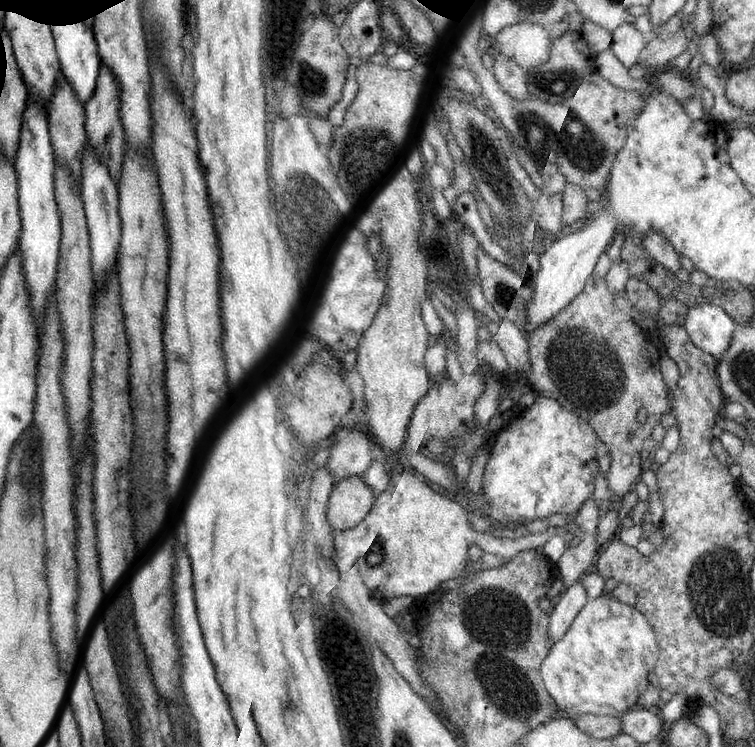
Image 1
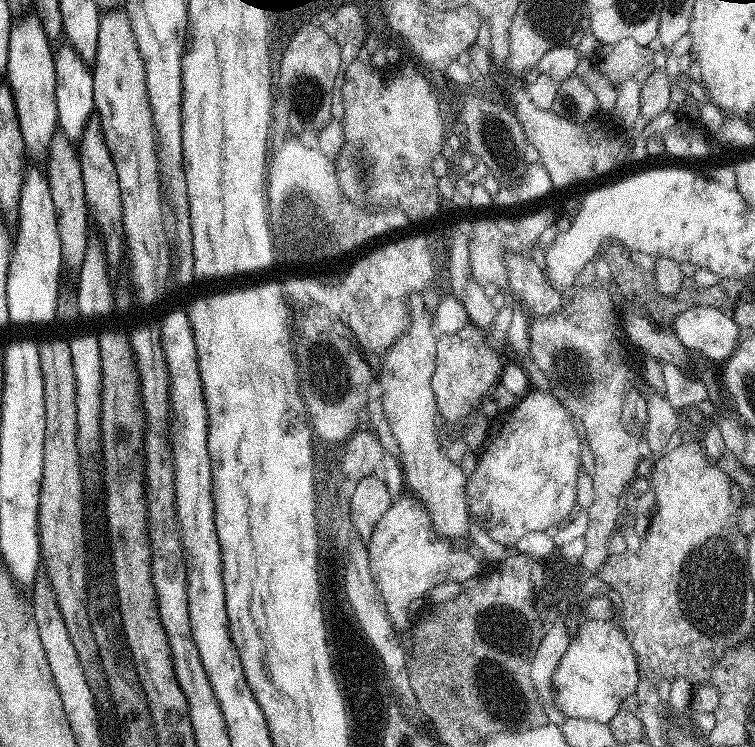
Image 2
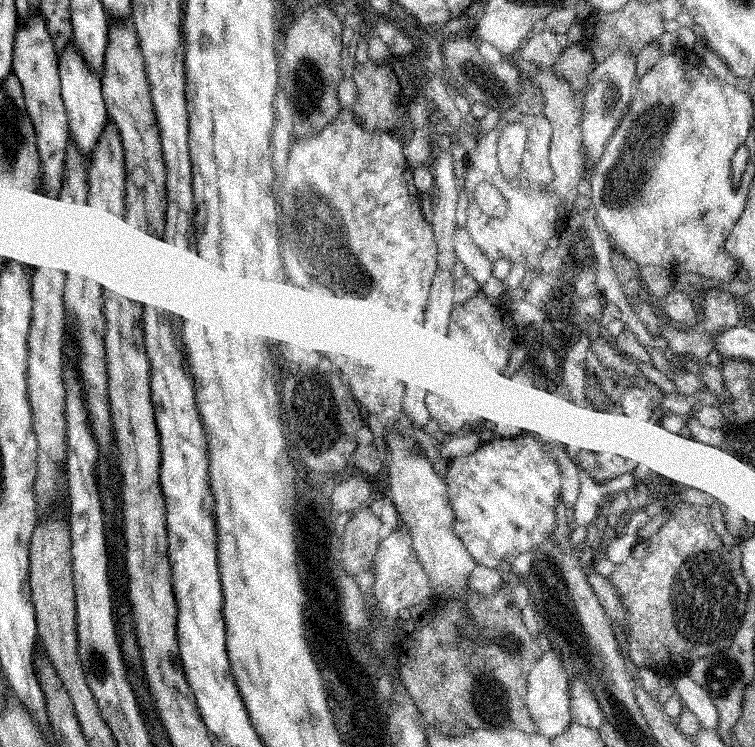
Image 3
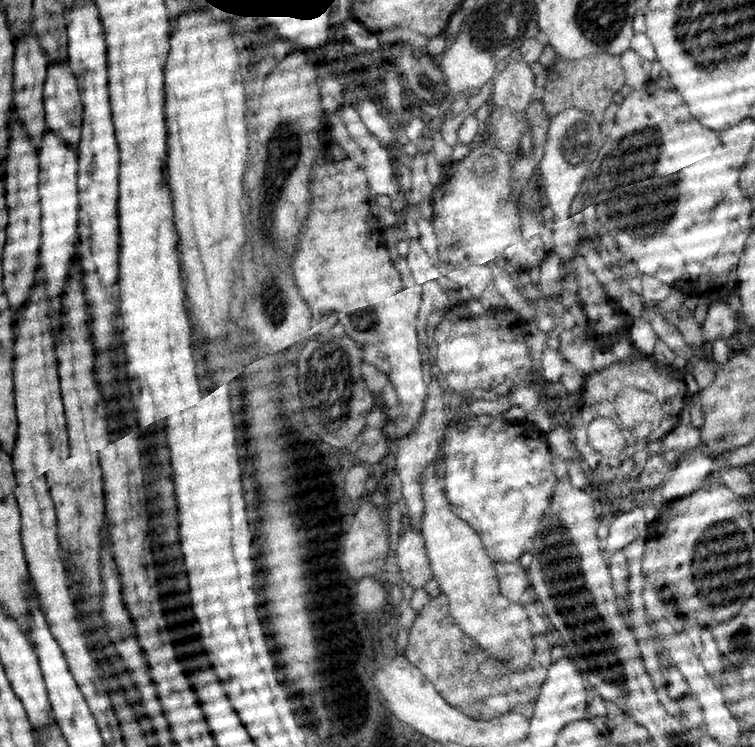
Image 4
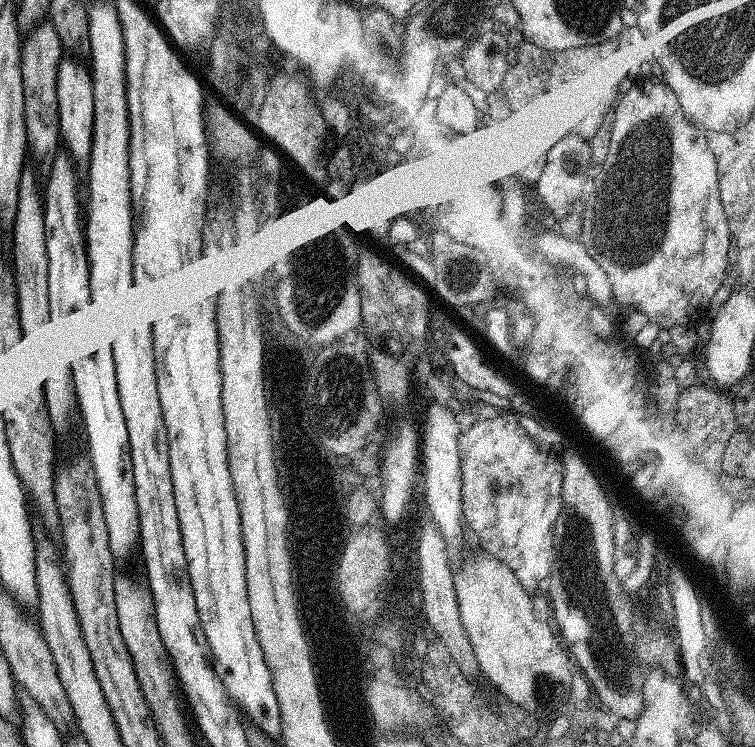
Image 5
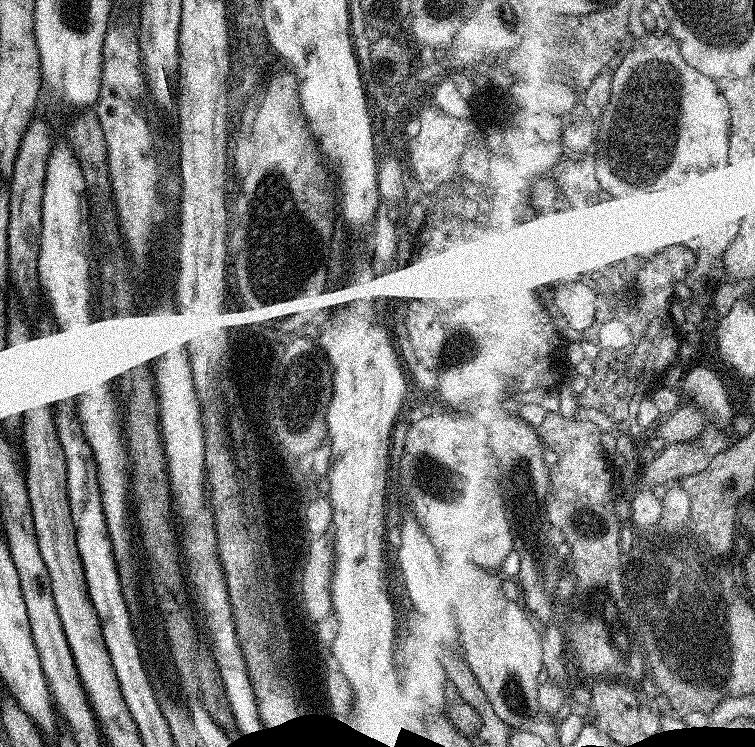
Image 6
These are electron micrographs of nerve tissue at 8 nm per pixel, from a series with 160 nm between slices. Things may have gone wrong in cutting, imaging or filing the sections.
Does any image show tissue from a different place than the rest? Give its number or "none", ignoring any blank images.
none

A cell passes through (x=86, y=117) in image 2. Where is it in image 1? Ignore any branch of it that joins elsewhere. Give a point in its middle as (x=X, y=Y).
(x=80, y=59)

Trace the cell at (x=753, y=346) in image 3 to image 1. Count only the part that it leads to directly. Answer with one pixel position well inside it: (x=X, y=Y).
(x=709, y=327)

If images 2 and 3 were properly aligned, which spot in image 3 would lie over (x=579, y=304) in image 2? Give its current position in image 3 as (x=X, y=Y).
(x=590, y=305)

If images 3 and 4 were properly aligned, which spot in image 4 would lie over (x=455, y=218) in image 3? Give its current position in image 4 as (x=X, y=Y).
(x=431, y=255)

